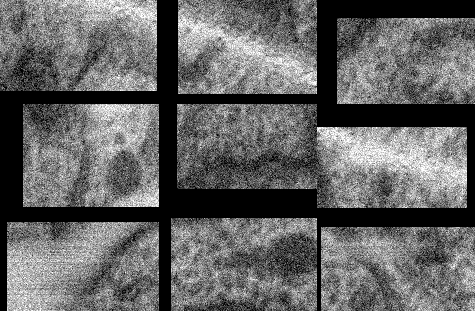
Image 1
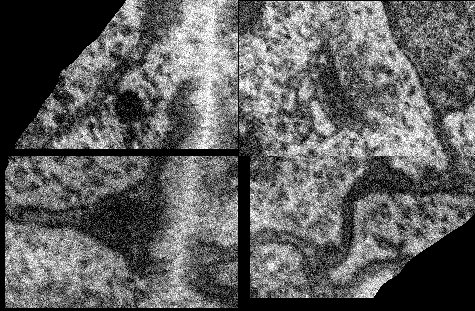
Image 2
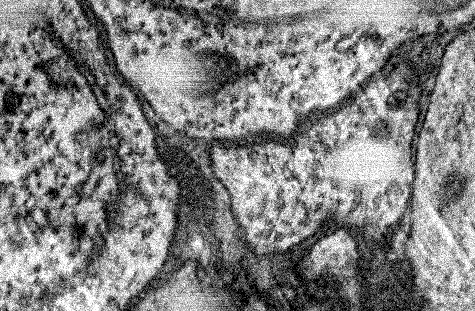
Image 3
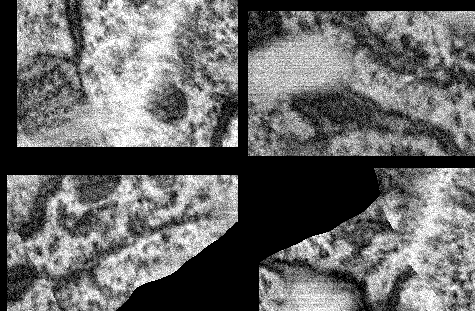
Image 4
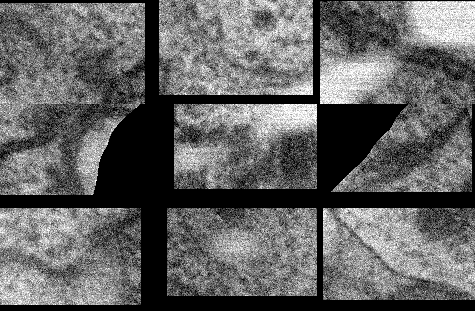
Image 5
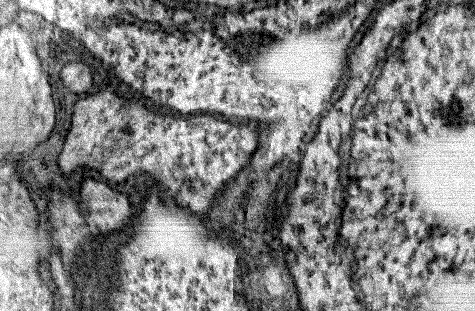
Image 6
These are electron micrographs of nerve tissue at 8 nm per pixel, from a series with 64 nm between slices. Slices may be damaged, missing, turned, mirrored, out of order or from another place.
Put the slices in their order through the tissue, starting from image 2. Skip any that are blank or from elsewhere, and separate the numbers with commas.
2, 5, 4, 1, 3, 6

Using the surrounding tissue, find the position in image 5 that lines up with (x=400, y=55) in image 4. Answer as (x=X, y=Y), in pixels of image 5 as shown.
(x=176, y=14)

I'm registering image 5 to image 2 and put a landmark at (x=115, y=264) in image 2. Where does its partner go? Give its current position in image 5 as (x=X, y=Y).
(x=169, y=36)

